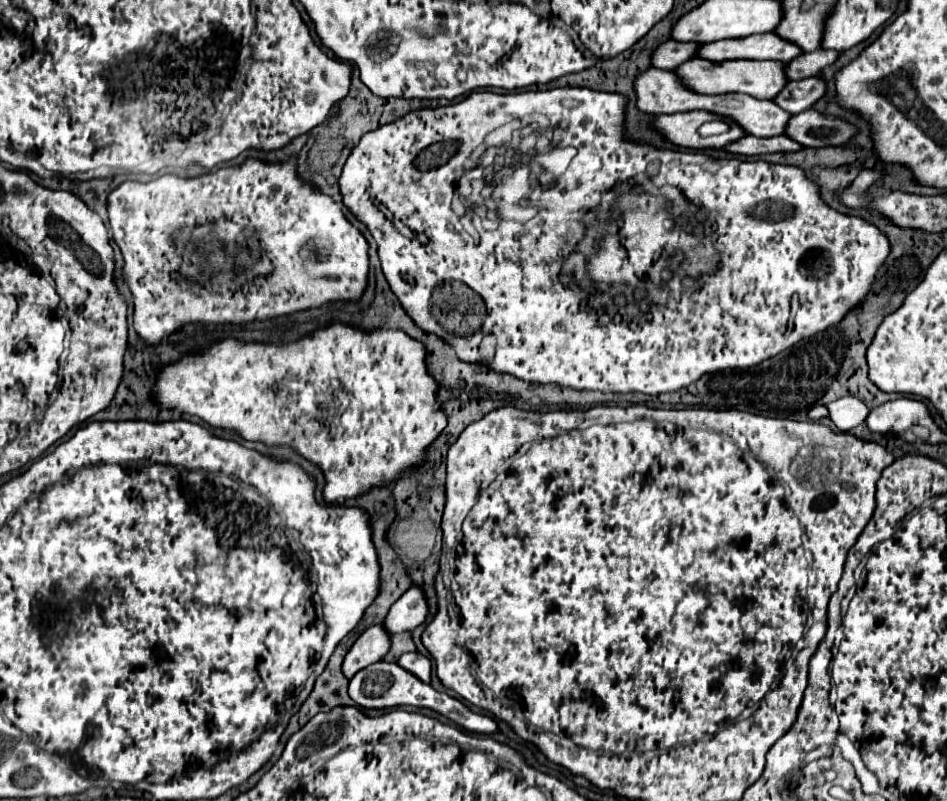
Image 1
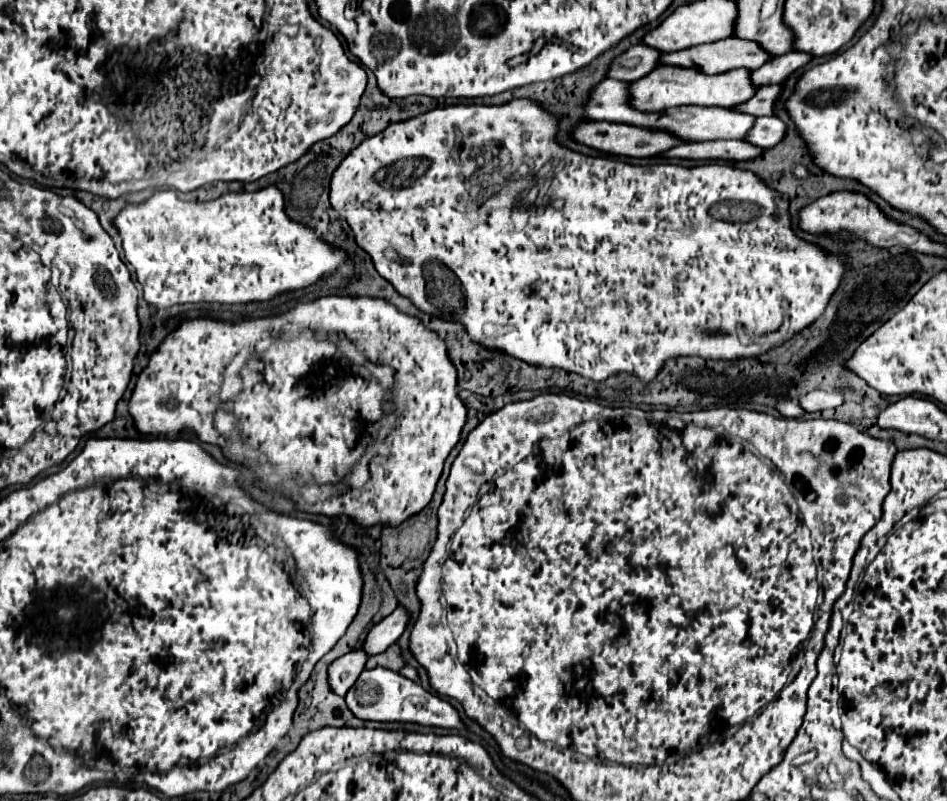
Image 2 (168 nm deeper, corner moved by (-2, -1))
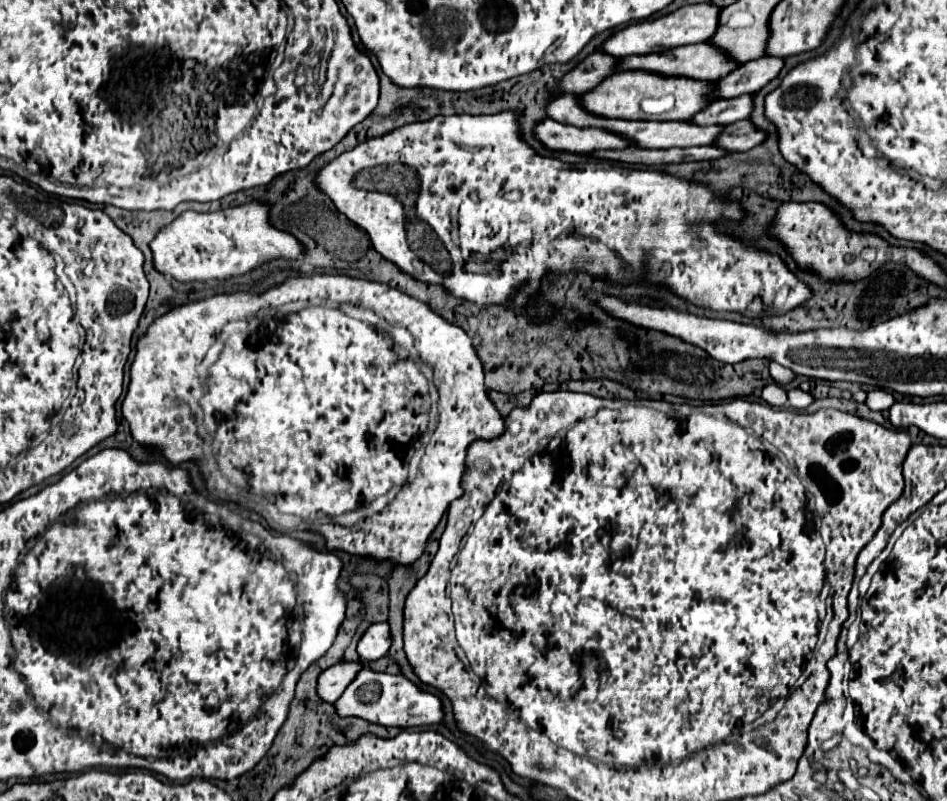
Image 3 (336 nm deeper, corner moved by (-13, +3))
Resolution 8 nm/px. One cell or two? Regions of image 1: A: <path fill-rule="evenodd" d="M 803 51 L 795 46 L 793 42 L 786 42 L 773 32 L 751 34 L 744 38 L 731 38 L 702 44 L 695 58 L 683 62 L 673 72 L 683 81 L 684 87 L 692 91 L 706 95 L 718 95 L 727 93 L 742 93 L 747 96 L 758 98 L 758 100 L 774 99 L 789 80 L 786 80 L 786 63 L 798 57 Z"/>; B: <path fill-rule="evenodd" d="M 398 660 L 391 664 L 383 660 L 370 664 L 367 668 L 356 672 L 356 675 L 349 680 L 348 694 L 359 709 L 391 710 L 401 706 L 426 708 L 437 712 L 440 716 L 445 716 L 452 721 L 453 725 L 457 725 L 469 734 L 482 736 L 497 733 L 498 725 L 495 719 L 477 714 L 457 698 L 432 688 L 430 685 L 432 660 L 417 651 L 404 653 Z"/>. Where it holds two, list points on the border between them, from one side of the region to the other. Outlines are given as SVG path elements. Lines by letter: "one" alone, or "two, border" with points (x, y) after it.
A: two, border (696, 56), (716, 62), (740, 58), (772, 59), (782, 61), (785, 64)
B: two, border (396, 663), (413, 673), (429, 684)

